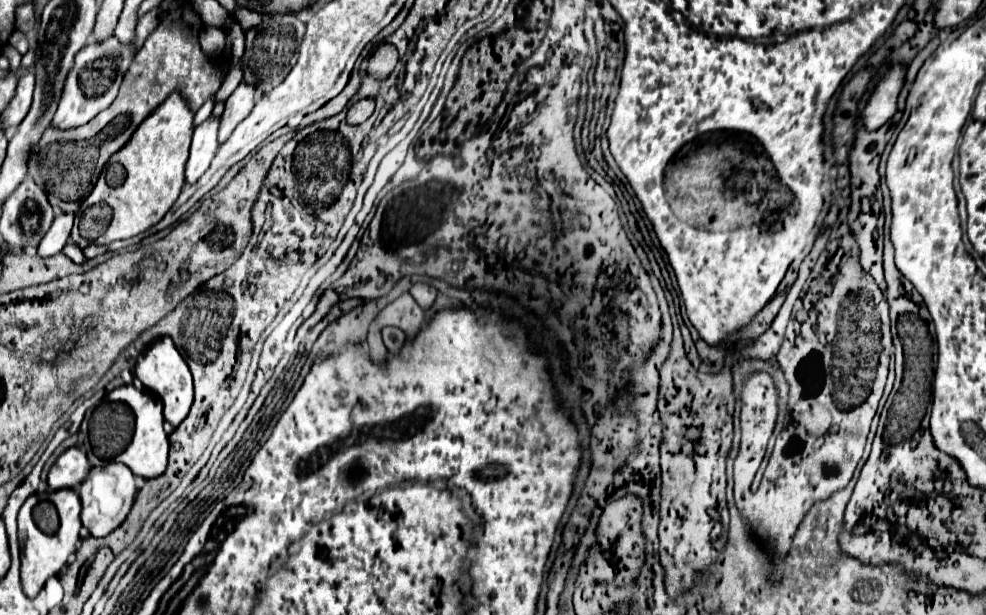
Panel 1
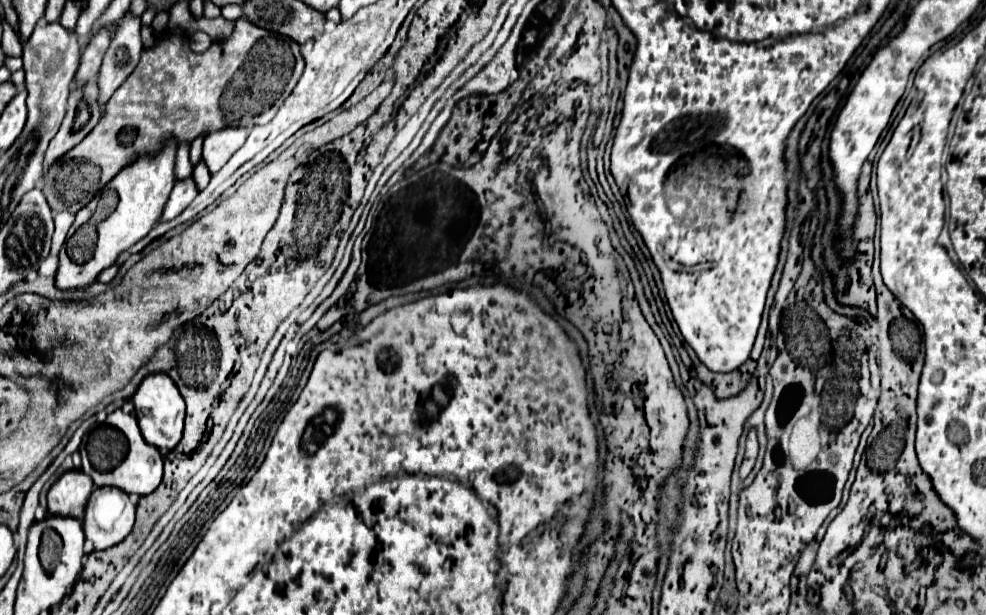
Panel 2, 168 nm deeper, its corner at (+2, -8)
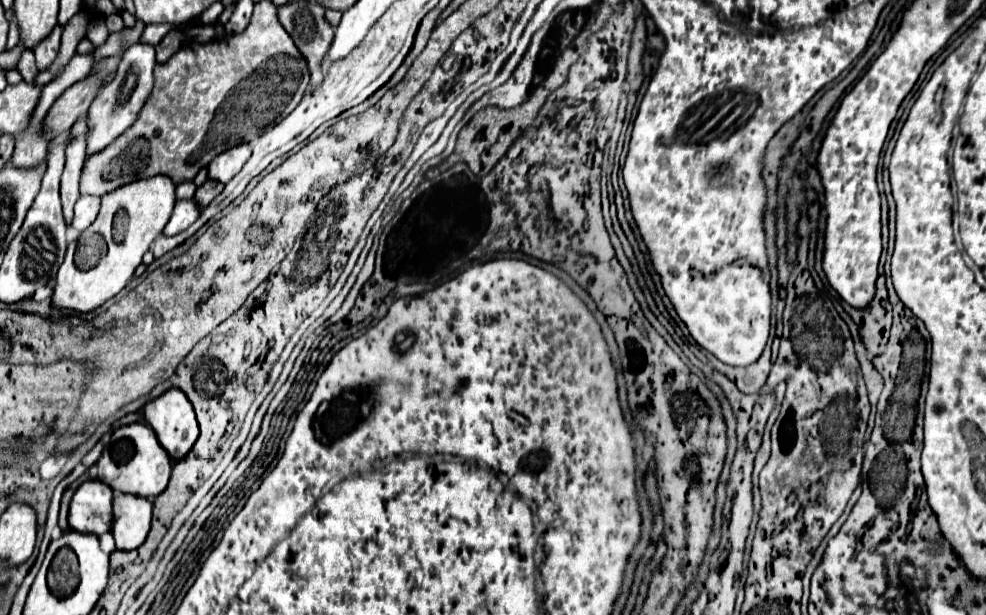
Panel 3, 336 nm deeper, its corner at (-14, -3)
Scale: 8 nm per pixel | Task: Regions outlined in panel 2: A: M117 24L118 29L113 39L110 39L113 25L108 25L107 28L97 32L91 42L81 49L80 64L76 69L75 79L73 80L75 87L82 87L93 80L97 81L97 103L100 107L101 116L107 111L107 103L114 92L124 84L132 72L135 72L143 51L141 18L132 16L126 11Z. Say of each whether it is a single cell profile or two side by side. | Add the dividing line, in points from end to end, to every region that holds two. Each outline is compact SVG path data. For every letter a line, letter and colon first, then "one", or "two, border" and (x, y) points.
A: two, border (111, 39), (103, 54), (96, 73), (96, 79)

